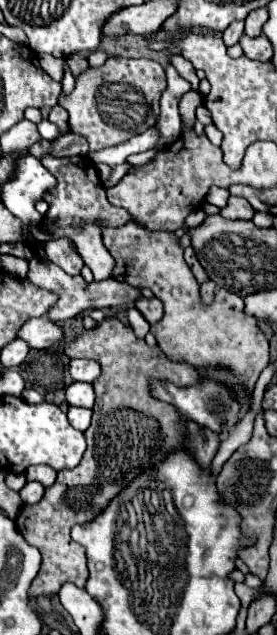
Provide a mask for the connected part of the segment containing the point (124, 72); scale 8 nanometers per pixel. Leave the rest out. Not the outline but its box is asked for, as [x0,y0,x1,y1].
[59,56,165,150]

